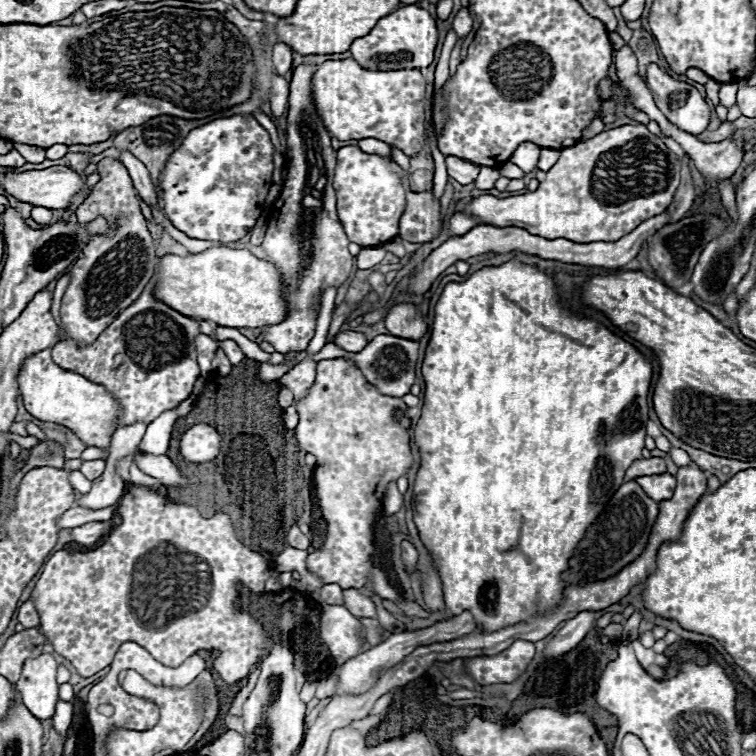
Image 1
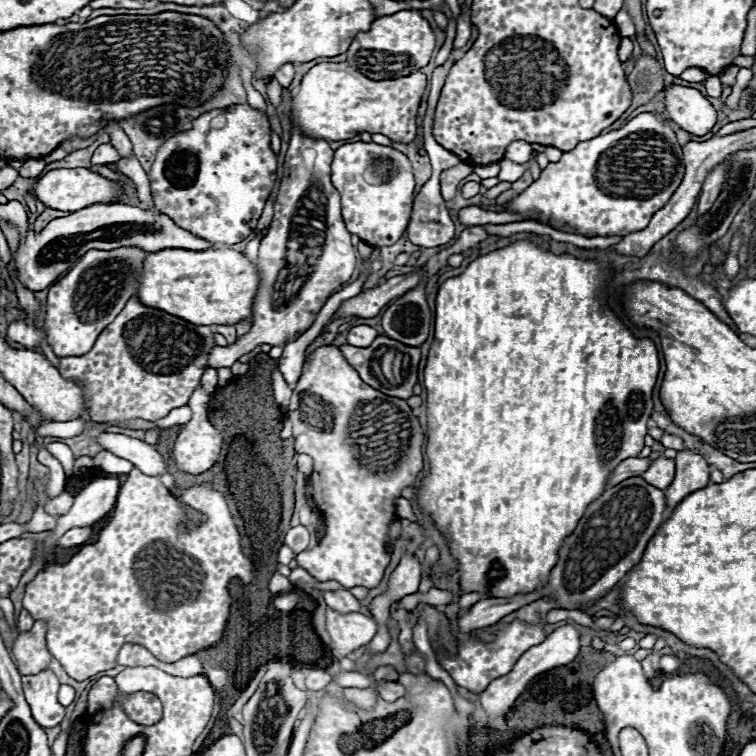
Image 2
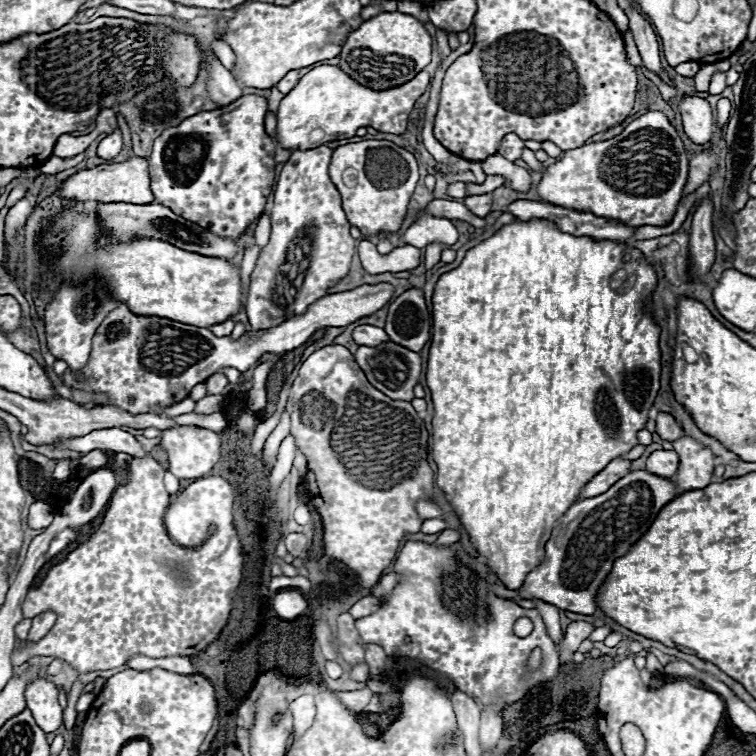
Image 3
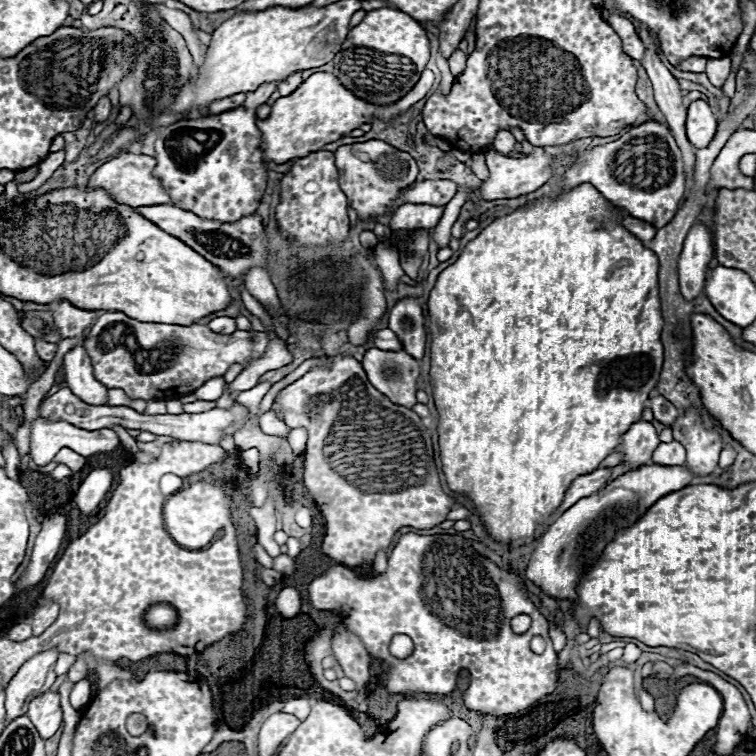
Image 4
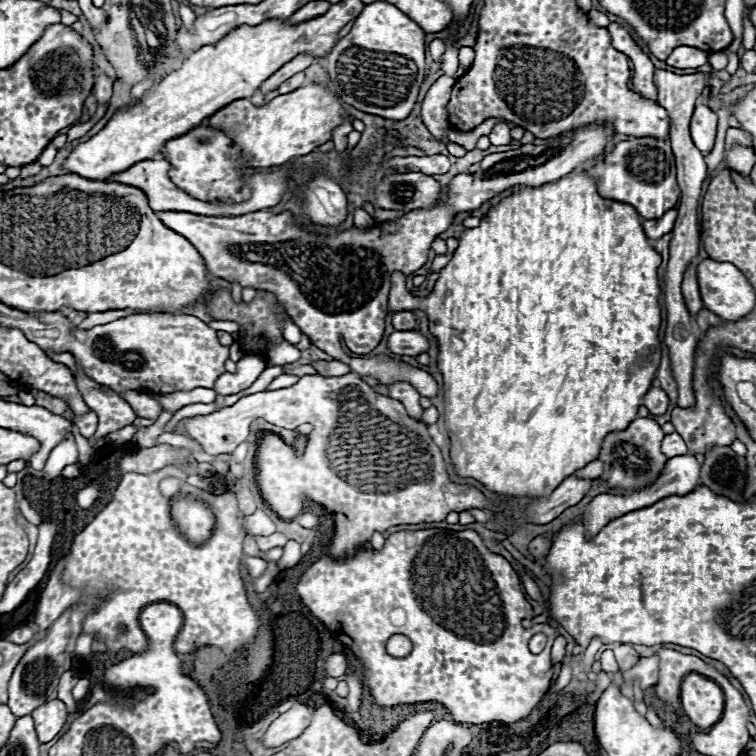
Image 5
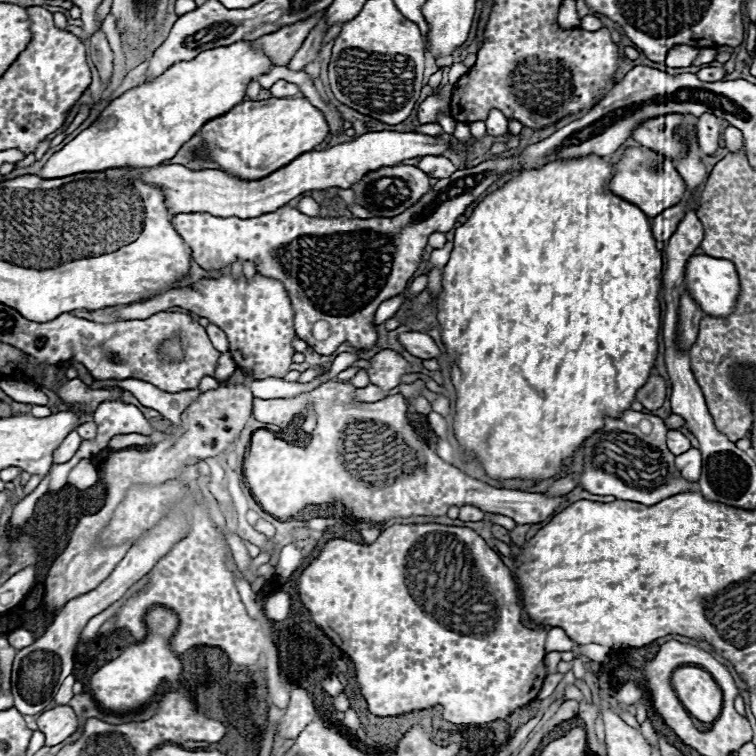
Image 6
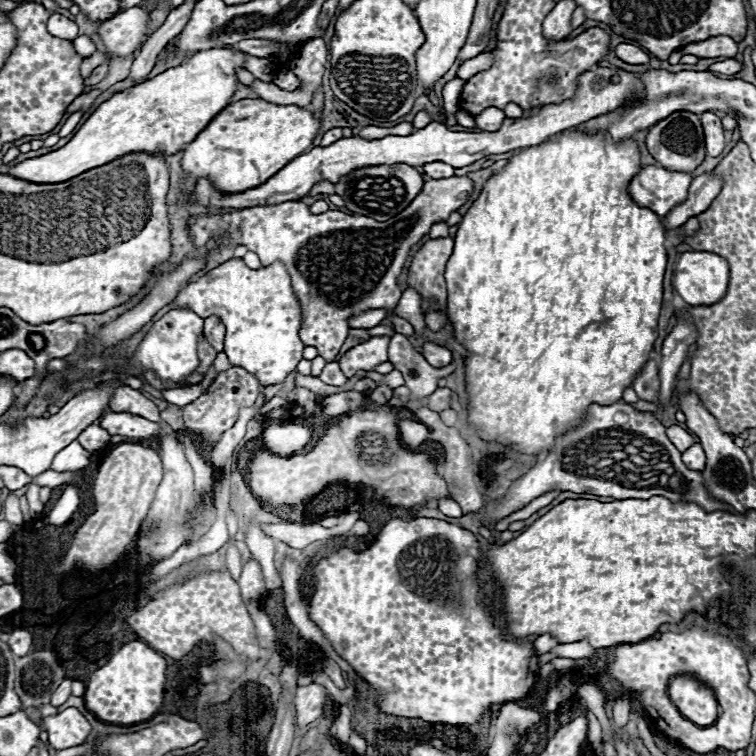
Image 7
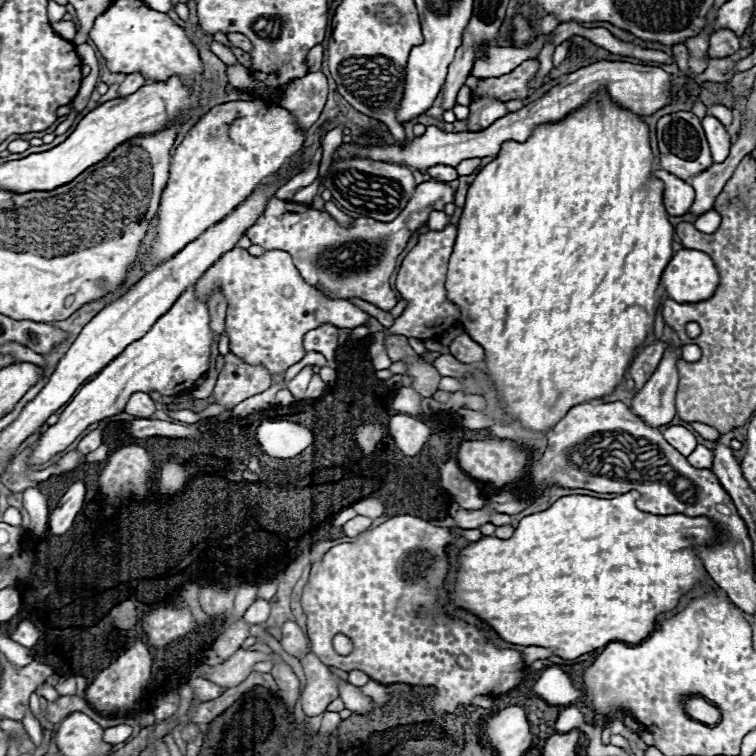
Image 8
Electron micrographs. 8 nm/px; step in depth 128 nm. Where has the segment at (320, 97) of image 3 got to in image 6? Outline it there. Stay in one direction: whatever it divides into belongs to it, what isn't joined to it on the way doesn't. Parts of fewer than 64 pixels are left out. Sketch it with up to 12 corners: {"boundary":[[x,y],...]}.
{"boundary":[[306,98],[244,100],[200,130],[196,156],[260,180],[314,150]]}

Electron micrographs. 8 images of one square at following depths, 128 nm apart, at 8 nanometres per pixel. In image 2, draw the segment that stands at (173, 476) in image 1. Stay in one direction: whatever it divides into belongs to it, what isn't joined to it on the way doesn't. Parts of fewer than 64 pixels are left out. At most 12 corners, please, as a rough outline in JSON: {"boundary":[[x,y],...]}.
{"boundary":[[102,432],[96,442],[144,474],[166,472],[154,446],[126,434]]}

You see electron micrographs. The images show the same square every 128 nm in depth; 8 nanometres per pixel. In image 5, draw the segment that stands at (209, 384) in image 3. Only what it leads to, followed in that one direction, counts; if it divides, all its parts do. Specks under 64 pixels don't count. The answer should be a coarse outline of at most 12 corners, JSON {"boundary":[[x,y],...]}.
{"boundary":[[212,388],[154,394],[162,410],[176,412],[188,404],[216,400]]}

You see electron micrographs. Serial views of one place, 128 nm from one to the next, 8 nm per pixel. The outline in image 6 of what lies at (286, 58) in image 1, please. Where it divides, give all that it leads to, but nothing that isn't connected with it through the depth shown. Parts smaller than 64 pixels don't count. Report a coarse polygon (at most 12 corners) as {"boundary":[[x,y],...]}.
{"boundary":[[278,80],[270,88],[274,98],[294,96],[298,86]]}

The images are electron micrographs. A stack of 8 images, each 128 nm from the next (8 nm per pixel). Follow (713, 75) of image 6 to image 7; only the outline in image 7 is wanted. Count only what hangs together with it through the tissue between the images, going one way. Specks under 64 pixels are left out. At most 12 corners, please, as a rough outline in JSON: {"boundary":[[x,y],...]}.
{"boundary":[[728,58],[710,66],[710,72],[736,74],[742,70],[742,62]]}

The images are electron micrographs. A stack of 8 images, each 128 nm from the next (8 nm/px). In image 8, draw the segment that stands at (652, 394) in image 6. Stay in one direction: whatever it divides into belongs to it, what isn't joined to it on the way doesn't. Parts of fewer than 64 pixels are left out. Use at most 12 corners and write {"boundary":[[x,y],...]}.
{"boundary":[[666,344],[646,346],[630,364],[636,388],[654,374]]}

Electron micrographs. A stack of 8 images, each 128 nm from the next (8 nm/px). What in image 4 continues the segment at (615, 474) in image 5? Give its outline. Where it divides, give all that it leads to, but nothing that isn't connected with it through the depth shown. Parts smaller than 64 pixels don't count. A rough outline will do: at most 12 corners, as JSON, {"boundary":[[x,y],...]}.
{"boundary":[[634,422],[616,452],[630,470],[652,464],[660,444],[650,422]]}

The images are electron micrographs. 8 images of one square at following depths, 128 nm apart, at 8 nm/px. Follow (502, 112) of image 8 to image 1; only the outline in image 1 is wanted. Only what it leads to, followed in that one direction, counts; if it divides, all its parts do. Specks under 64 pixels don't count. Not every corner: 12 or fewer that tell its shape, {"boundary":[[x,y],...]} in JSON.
{"boundary":[[524,142],[510,156],[510,162],[524,172],[536,168],[540,150]]}

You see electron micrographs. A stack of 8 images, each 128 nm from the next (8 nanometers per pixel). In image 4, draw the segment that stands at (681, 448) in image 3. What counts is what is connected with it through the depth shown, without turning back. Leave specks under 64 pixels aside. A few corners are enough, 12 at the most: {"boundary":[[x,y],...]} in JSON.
{"boundary":[[696,406],[672,424],[686,448],[686,464],[708,476],[724,440],[706,428]]}

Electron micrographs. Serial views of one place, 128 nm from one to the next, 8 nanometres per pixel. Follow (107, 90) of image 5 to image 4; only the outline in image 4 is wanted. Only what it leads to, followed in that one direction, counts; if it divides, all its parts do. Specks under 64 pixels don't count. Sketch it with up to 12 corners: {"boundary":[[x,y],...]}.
{"boundary":[[102,96],[94,106],[96,122],[110,116],[110,100]]}

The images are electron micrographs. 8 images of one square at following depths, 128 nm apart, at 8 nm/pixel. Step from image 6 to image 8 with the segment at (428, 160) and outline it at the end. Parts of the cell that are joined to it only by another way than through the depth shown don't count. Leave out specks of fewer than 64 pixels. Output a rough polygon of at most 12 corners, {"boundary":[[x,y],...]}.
{"boundary":[[444,164],[428,168],[428,174],[442,182],[458,178],[454,168]]}

